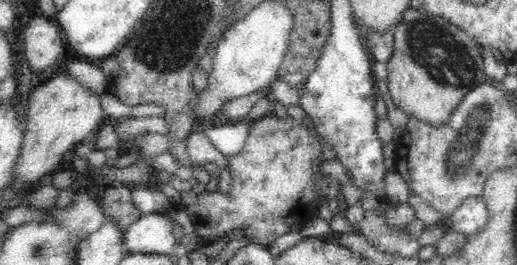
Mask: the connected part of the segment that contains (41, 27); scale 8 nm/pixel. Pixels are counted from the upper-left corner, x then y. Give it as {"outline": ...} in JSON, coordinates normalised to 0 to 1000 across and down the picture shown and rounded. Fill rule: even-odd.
{"outline":[[[68,60],[48,102],[46,189],[62,268],[103,249],[122,189],[122,125],[93,64]]]}

